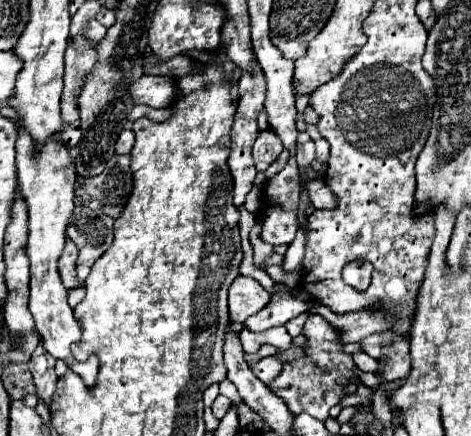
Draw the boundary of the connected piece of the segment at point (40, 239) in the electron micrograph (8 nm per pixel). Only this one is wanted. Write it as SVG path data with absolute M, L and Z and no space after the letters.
M18 128L16 140L16 168L18 168L18 186L28 204L30 214L30 236L28 236L28 258L30 258L30 314L34 316L36 330L42 336L44 348L56 360L68 364L68 368L78 374L86 388L96 386L98 376L98 358L88 358L86 362L76 362L70 346L80 342L80 326L68 306L68 290L64 288L58 274L58 258L66 242L66 222L74 210L74 182L76 170L68 154L68 146L60 144L56 138L48 138L44 144L34 144L32 136L26 130Z

